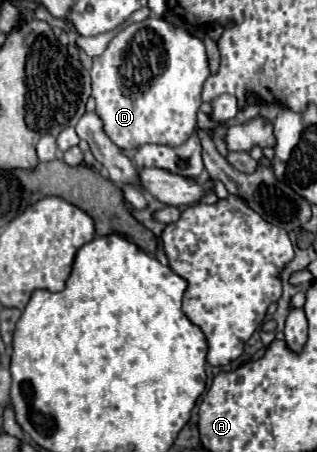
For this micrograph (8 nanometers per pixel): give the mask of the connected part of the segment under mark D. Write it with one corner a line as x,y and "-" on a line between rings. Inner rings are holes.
149,16
143,22
133,22
127,28
119,30
109,42
107,50
101,56
93,58
91,96
97,104
95,112
103,120
103,130
117,148
131,150
143,144
181,146
195,130
197,112
201,106
201,90
207,78
209,68
203,42
191,36
187,30
165,22
163,18

